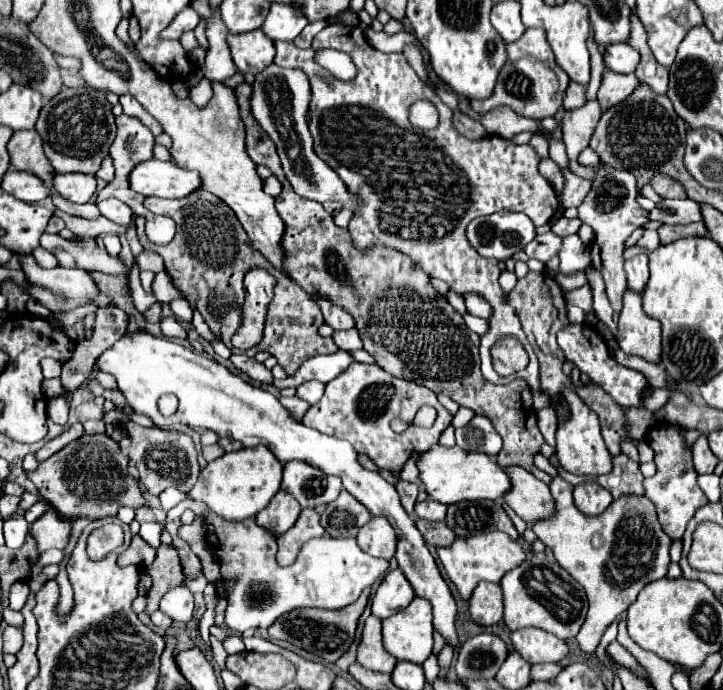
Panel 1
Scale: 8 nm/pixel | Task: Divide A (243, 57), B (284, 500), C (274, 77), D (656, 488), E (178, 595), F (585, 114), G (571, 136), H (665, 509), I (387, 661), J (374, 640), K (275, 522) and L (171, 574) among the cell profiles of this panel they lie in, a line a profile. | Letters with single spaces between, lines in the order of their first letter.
A
B K
C
D H
E
F G
I J
L

